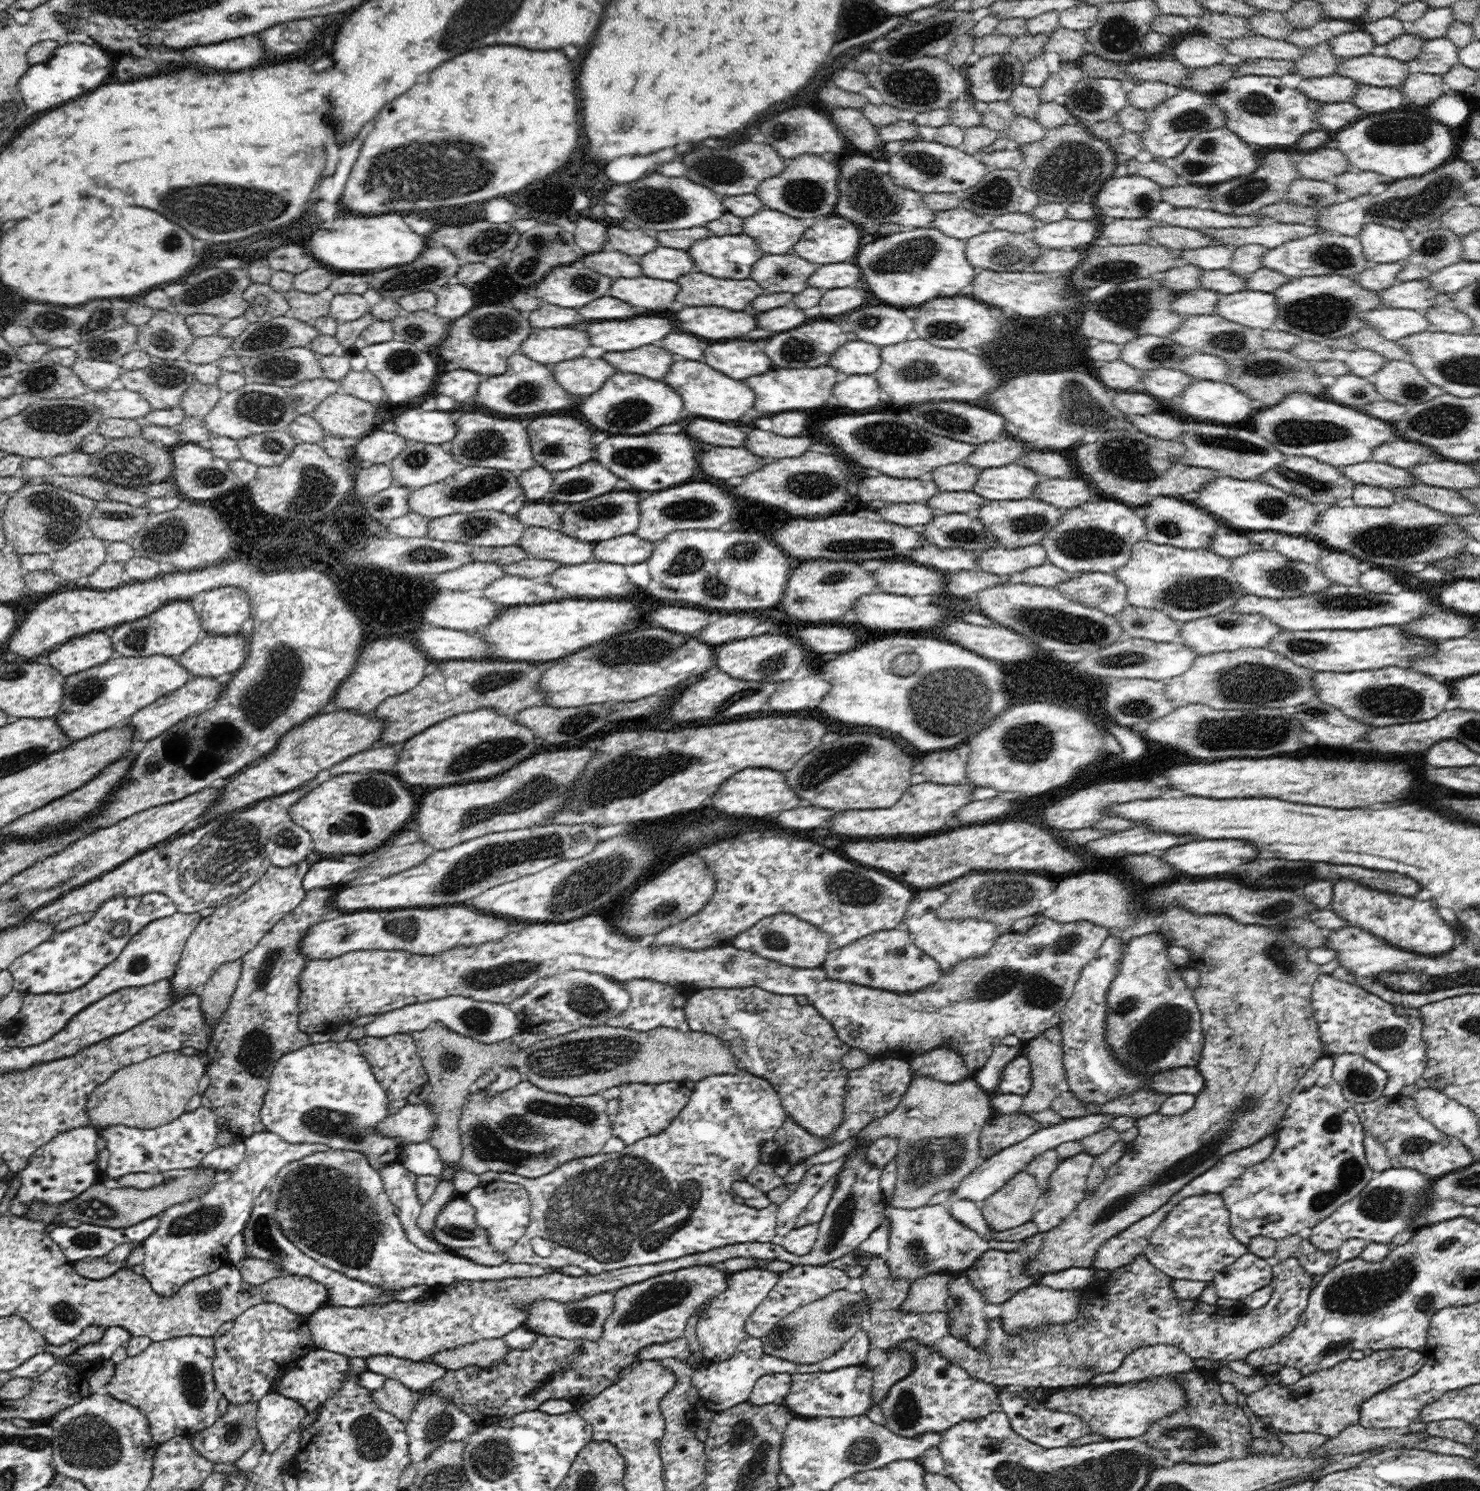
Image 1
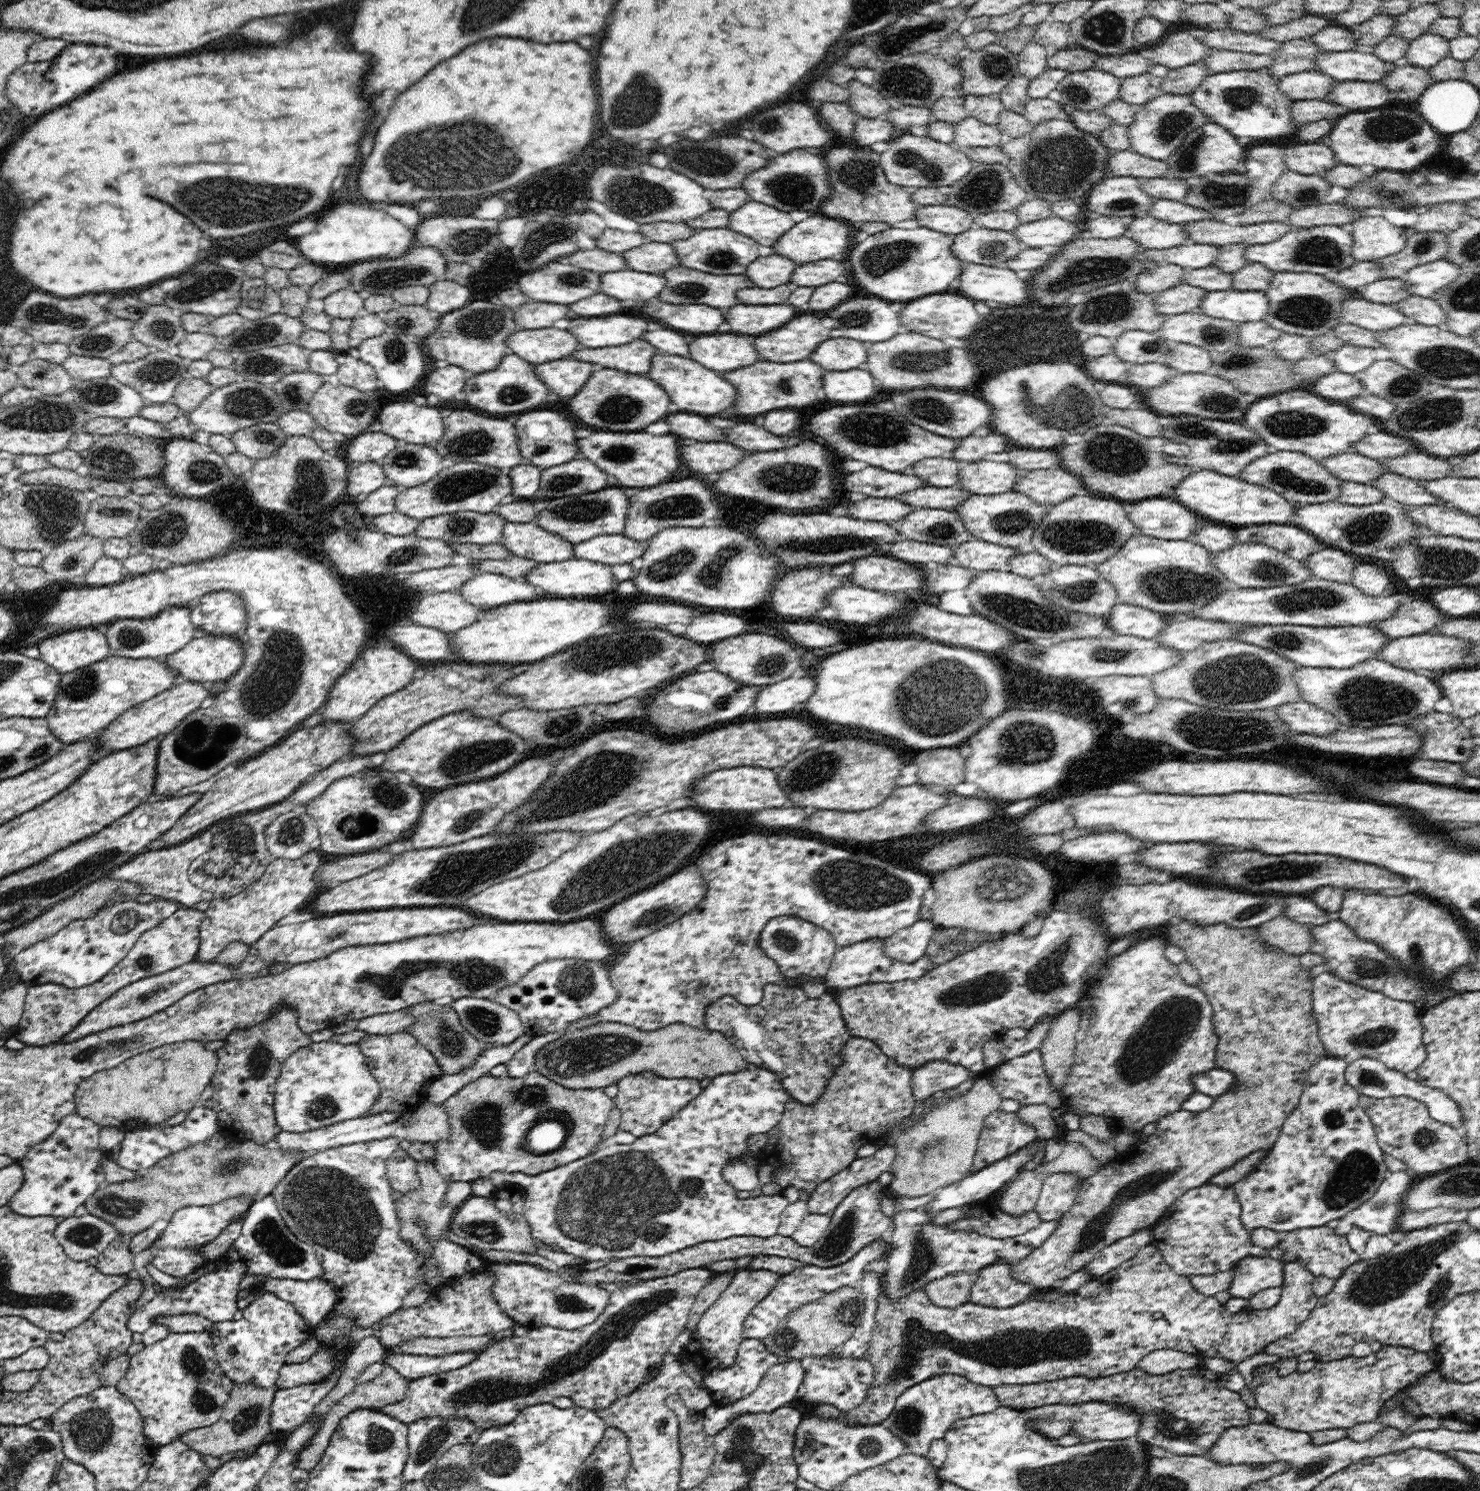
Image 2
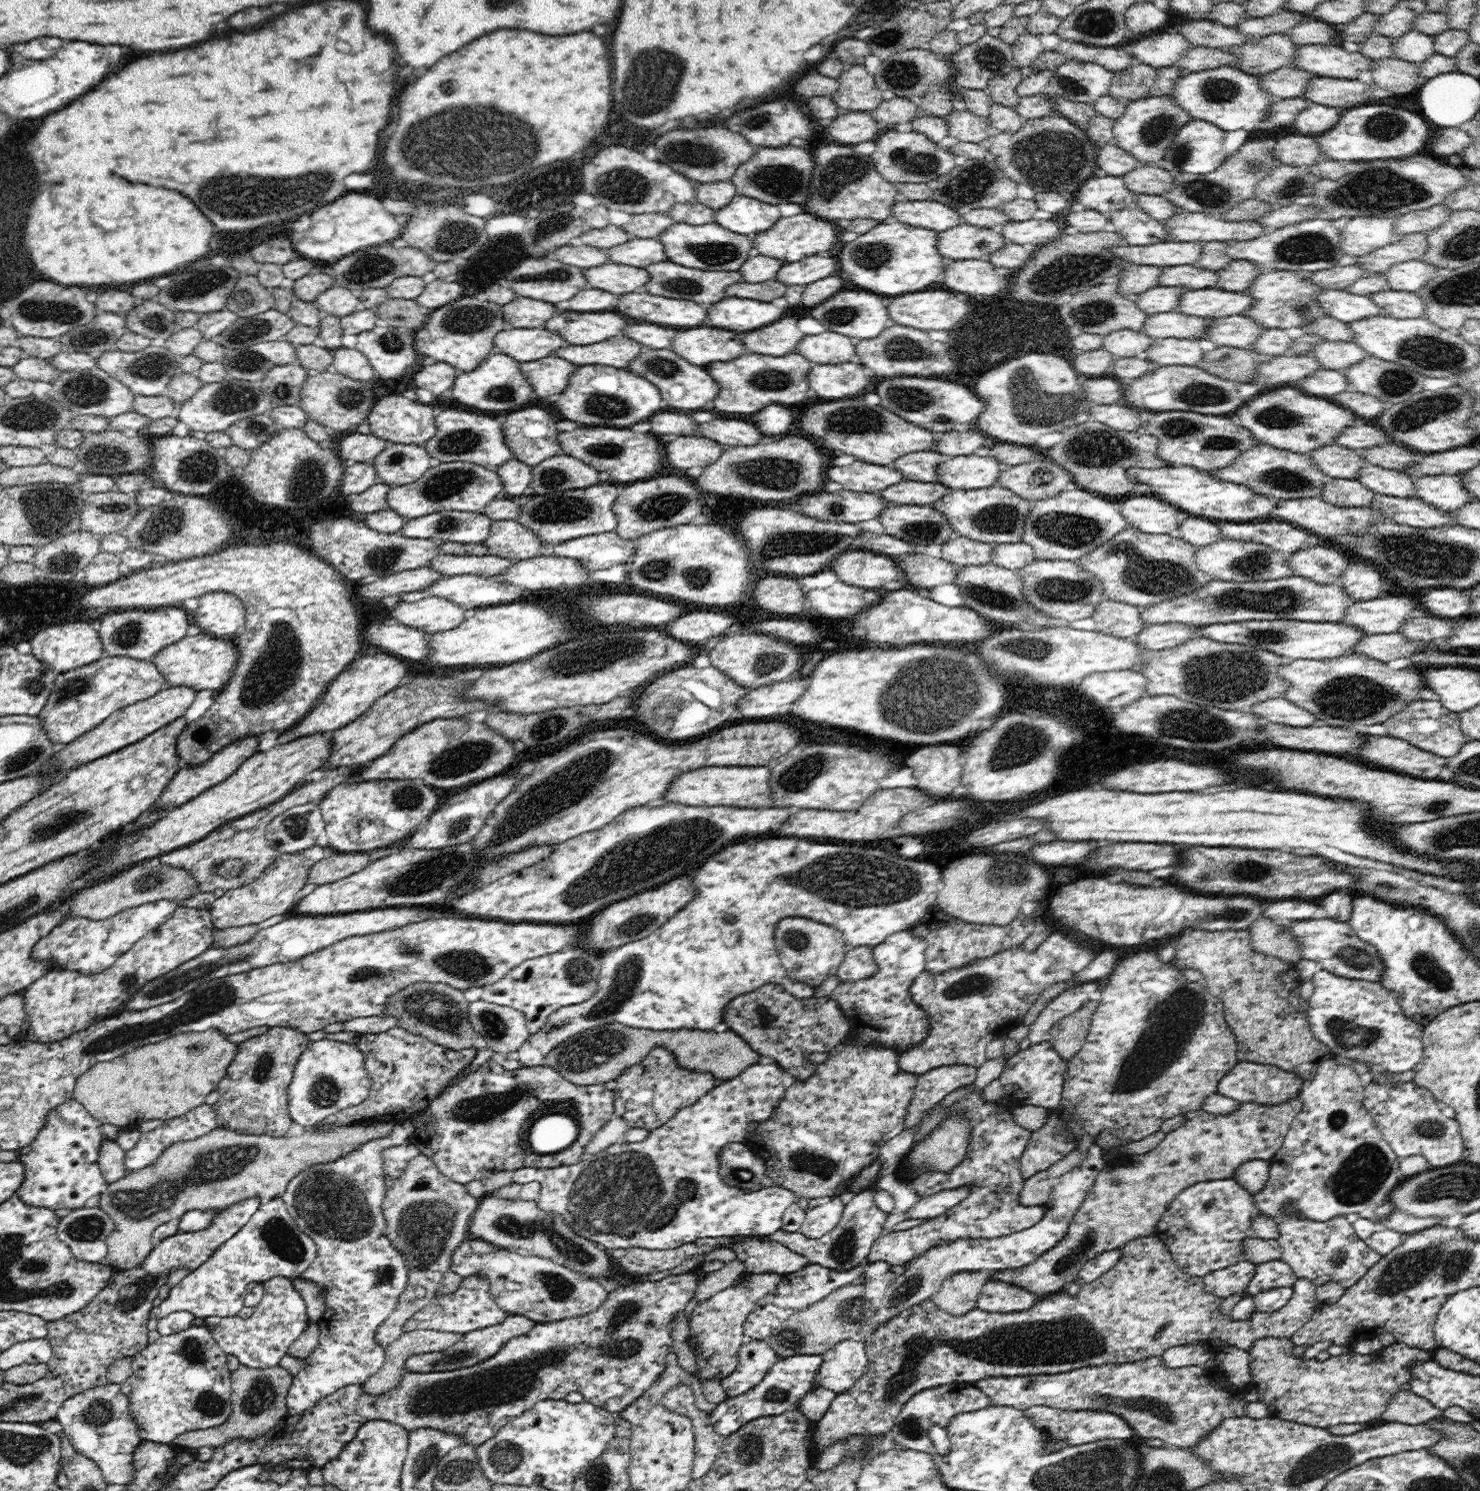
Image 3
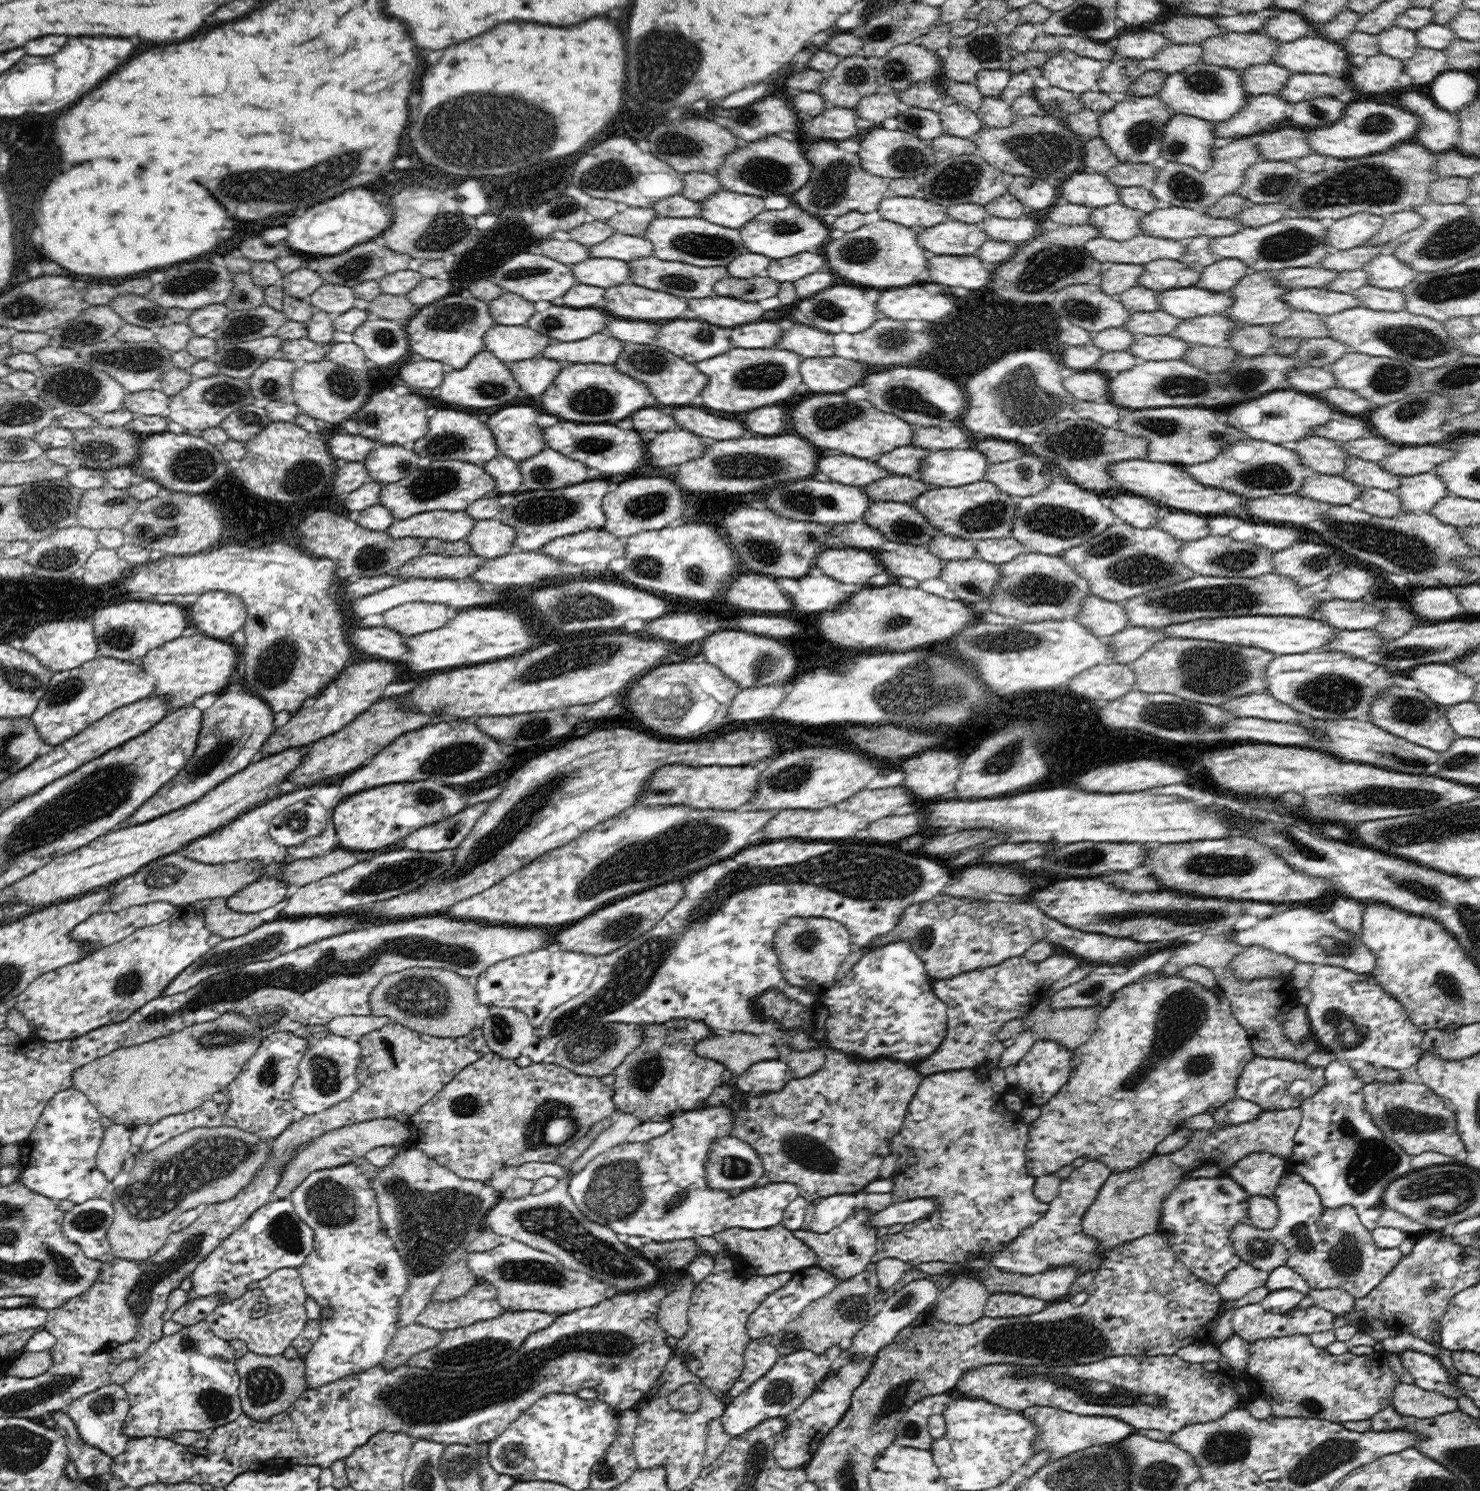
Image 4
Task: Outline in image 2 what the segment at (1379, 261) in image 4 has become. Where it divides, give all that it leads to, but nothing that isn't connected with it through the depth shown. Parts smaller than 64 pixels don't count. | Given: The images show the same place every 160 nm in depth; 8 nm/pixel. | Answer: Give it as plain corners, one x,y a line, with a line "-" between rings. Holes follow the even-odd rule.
1444,258
1415,266
1405,274
1404,279
1411,294
1429,297
1453,283
1463,271
1460,265

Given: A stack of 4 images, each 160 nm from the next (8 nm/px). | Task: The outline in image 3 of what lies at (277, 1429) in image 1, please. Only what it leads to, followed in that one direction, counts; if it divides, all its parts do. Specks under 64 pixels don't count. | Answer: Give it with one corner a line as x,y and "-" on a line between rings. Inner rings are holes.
409,1122
394,1125
388,1136
374,1138
359,1147
356,1146
354,1150
332,1162
308,1166
288,1182
286,1190
280,1196
296,1225
315,1242
316,1260
301,1277
325,1288
326,1303
320,1323
324,1332
319,1336
316,1350
305,1358
305,1367
292,1379
290,1390
286,1394
286,1416
302,1414
343,1386
362,1385
382,1368
386,1360
384,1350
374,1341
374,1334
399,1304
399,1296
405,1291
409,1279
409,1268
404,1256
385,1233
383,1200
386,1194
386,1174
383,1150
410,1145
413,1133

